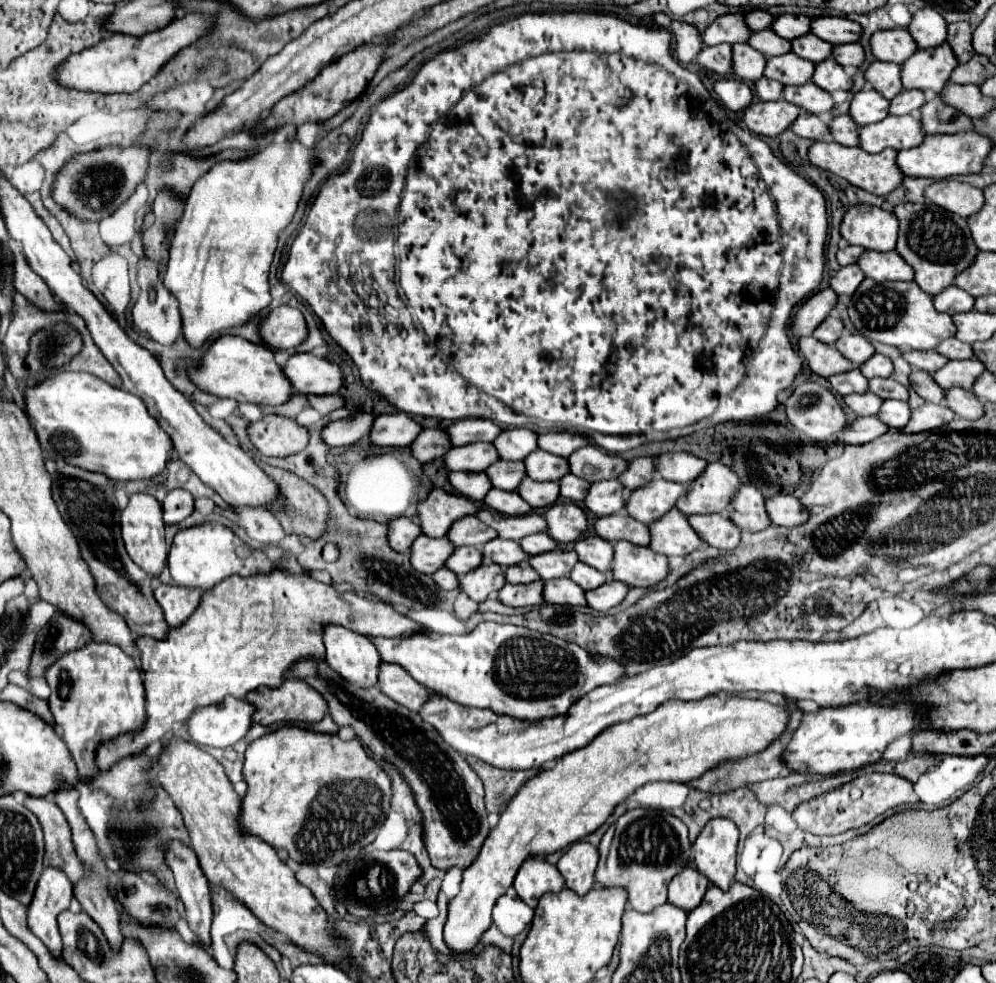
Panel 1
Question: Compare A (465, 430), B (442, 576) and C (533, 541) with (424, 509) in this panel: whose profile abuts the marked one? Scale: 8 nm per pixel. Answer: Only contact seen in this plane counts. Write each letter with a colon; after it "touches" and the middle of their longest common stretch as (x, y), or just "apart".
A: apart
B: apart
C: apart

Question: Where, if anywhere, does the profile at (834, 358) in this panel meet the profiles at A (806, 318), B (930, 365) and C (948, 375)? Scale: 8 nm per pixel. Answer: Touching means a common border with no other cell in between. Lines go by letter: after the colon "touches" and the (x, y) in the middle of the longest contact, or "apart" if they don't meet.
A: touches (803, 336)
B: apart
C: apart

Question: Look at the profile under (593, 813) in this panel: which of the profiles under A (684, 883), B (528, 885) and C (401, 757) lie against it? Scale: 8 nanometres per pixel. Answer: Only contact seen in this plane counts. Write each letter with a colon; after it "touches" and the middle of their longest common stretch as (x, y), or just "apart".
A: apart
B: touches (523, 863)
C: touches (479, 851)

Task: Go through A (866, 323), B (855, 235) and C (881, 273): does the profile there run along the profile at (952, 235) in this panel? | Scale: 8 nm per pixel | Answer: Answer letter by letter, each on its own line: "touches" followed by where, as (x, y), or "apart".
A: touches (921, 288)
B: touches (898, 229)
C: touches (905, 262)

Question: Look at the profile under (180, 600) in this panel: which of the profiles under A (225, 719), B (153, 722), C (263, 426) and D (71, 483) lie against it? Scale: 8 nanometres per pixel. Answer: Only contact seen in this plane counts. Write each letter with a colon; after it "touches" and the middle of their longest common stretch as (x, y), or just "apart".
A: apart
B: touches (192, 614)
C: apart
D: touches (161, 608)

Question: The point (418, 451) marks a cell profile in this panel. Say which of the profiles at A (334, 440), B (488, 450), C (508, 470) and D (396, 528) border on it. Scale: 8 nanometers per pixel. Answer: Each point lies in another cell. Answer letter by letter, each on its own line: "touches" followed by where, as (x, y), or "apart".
A: apart
B: touches (445, 452)
C: apart
D: apart

